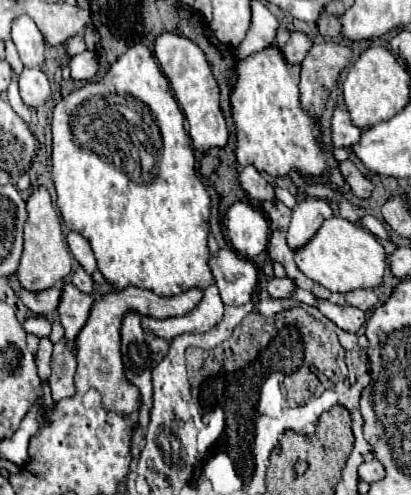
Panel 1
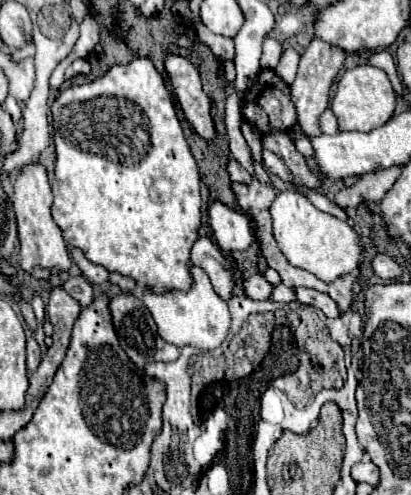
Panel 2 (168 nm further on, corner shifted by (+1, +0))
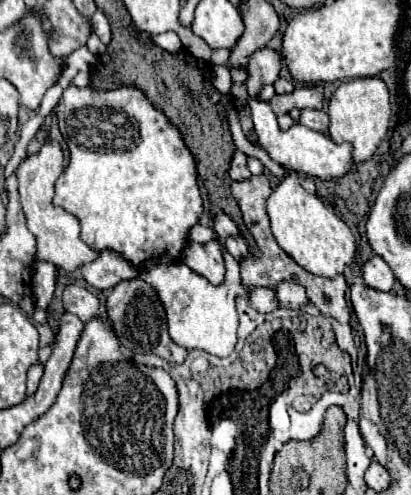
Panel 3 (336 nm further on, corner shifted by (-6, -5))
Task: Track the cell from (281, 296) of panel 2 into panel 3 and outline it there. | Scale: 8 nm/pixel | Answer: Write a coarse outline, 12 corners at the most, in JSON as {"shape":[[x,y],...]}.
{"shape":[[256,287],[250,293],[250,305],[260,313],[280,309],[276,291]]}

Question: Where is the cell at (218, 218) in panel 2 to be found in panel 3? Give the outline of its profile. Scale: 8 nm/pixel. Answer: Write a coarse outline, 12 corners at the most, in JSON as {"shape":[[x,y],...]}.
{"shape":[[226,213],[214,217],[220,239],[240,237],[240,229]]}

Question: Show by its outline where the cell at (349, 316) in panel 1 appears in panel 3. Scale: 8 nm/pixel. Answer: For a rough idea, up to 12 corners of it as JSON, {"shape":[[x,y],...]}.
{"shape":[[278,283],[282,307],[302,309],[308,295],[298,283]]}

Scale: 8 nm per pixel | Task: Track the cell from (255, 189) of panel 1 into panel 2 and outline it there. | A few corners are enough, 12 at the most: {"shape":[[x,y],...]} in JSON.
{"shape":[[235,158],[227,172],[233,182],[249,182],[251,174]]}

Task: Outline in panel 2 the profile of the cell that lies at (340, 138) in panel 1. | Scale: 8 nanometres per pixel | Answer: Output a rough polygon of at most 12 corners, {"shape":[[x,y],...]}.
{"shape":[[329,108],[319,118],[323,134],[337,134],[337,118]]}

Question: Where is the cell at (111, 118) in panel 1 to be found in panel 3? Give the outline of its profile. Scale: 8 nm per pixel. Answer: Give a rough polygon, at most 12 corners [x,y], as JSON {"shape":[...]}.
{"shape":[[70,85],[54,205],[138,271],[182,261],[196,161],[134,85]]}

